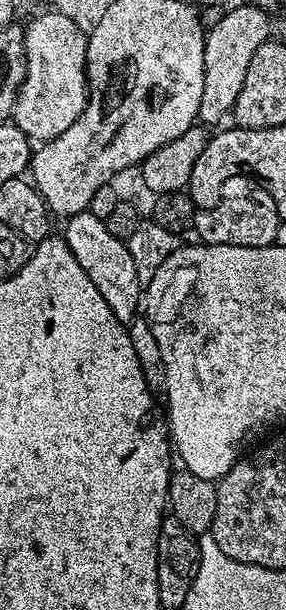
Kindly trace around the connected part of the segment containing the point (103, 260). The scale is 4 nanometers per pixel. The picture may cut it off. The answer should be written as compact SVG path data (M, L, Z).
M90 209L70 216L64 223L67 224L61 231L61 238L69 245L77 265L81 265L83 274L89 277L93 285L97 285L101 297L105 297L105 305L113 309L113 317L124 325L130 324L141 311L141 284L126 242L113 237L106 222L93 217Z

